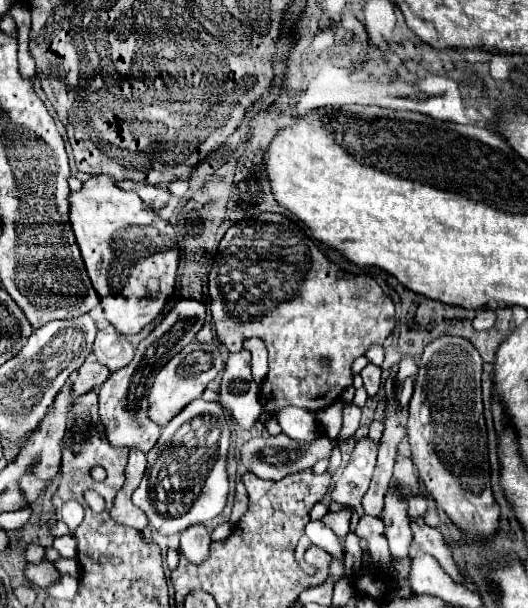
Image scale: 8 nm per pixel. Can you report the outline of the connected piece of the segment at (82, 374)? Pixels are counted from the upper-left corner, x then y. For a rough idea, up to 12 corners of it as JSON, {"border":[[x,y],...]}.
{"border":[[85,362],[71,382],[79,396],[99,388],[109,370],[97,362]]}

